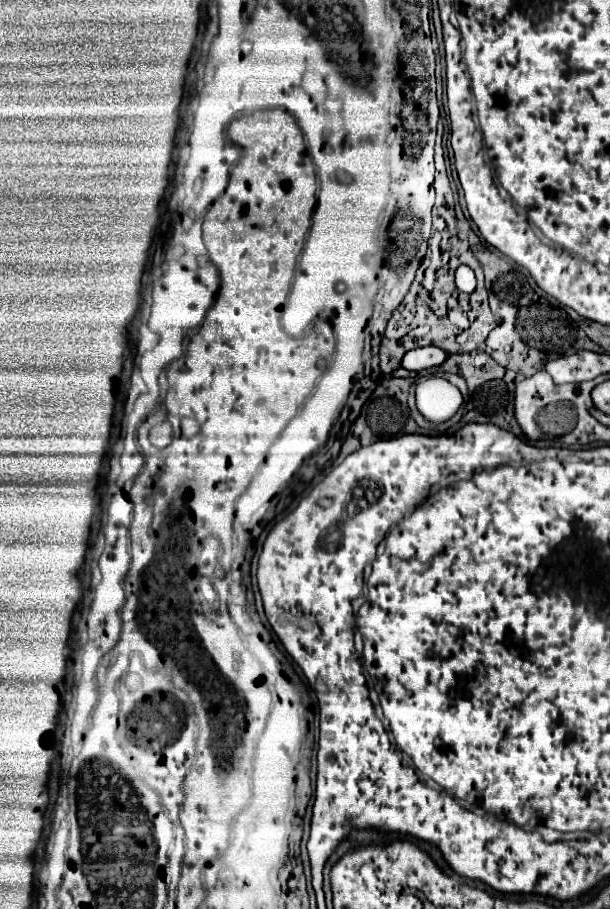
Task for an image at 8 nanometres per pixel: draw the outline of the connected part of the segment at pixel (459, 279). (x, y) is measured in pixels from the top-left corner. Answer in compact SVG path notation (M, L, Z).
M466 264L458 266L458 270L456 270L456 286L458 286L458 290L462 290L466 294L470 294L476 288L476 276L474 276L470 266L466 266Z

